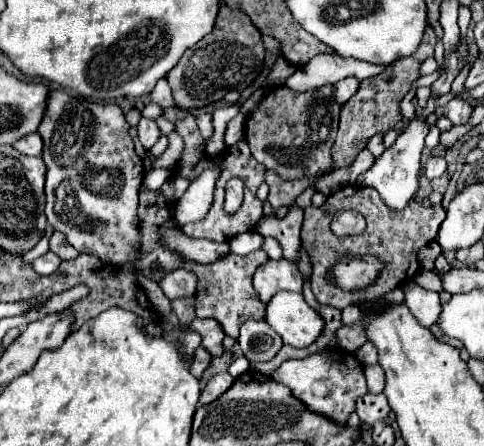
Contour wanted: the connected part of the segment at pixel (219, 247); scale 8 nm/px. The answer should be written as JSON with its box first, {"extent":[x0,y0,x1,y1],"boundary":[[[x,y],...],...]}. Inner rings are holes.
{"extent":[161,226,229,264],"boundary":[[[171,226],[163,228],[161,236],[163,236],[163,242],[167,246],[171,246],[173,250],[183,252],[183,256],[187,256],[193,262],[209,264],[209,262],[217,262],[217,260],[221,260],[229,254],[229,244],[227,242],[195,240],[195,238],[189,238],[189,236],[181,234],[179,230],[175,230]]]}

